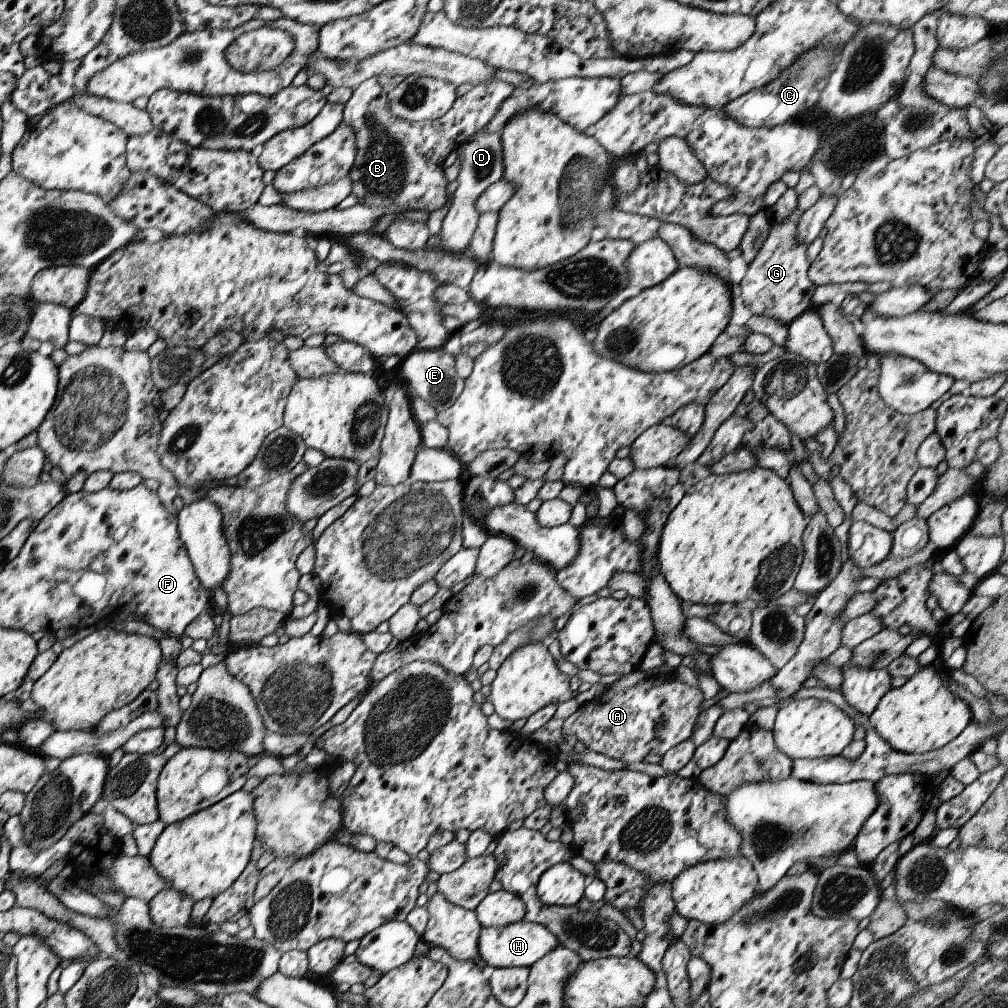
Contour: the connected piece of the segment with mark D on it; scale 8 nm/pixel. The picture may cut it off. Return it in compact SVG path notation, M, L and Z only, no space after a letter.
M482 131L473 135L466 143L458 148L459 172L457 178L458 188L454 190L451 198L450 210L444 218L442 236L444 250L452 253L466 252L471 245L471 239L476 231L480 214L475 208L476 200L492 185L504 178L503 147L501 136L496 132Z

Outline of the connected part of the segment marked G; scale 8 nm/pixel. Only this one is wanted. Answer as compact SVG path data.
M797 206L785 220L771 224L768 231L770 234L764 240L756 258L748 266L748 272L740 283L740 290L744 305L752 315L769 317L789 325L813 305L811 299L816 287L809 278L809 246L797 236L802 214Z

